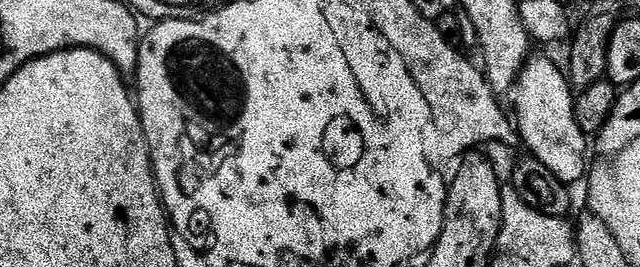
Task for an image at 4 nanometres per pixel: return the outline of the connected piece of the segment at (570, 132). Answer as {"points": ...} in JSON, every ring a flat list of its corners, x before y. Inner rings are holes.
{"points":[[533,53,521,69,514,89,515,96,514,126,519,141,524,141,528,149,525,151,531,157,542,160,542,164,561,179,572,180,575,174,583,175,590,158,590,142,575,119,574,87,565,67,560,67,548,54]]}

